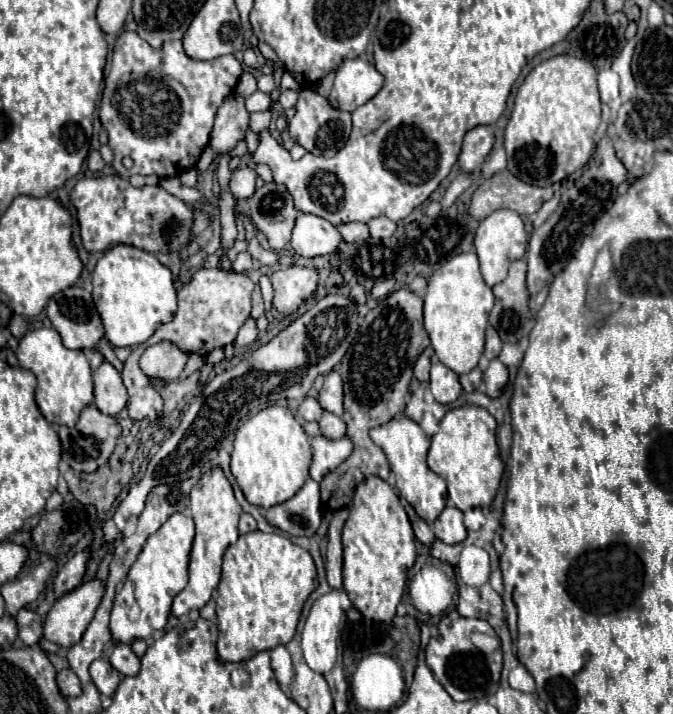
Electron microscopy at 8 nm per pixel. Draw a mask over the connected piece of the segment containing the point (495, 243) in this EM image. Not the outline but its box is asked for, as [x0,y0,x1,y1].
[474,209,528,287]

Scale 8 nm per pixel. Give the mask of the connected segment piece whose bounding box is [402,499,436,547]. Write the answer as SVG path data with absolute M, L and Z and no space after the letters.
M402 499L402 503L404 503L404 507L406 507L406 511L408 511L408 517L410 517L410 523L412 523L412 529L414 529L414 535L416 535L416 539L422 543L422 545L432 545L434 541L436 541L436 535L432 533L432 529L428 527L428 523L424 523L416 513L414 513L414 509Z

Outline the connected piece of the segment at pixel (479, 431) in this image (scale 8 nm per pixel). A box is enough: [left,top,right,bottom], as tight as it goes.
[428,405,504,512]

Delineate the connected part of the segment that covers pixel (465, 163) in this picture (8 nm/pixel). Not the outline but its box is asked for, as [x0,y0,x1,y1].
[458,125,494,173]

